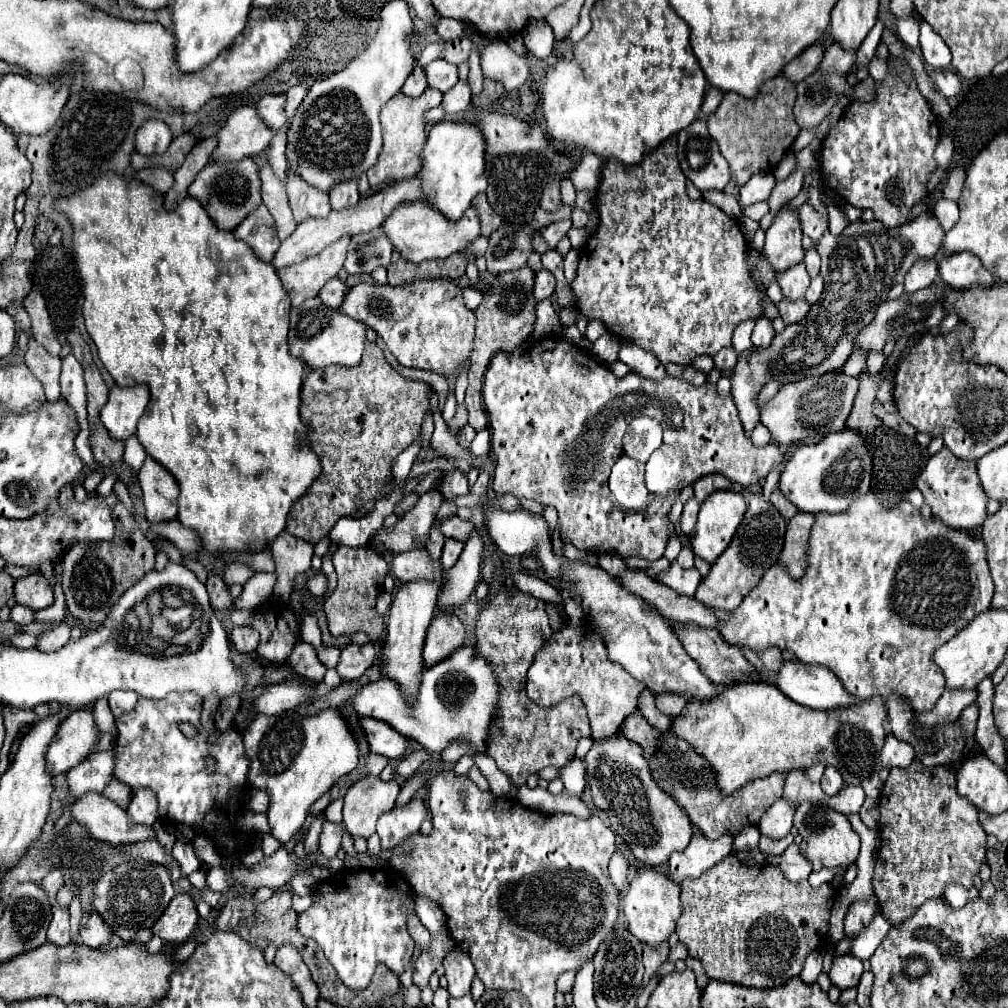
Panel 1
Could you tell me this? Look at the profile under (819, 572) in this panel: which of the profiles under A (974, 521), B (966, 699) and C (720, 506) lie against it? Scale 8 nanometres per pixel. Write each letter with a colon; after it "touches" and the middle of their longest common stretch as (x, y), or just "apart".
A: touches (948, 524)
B: touches (934, 706)
C: apart

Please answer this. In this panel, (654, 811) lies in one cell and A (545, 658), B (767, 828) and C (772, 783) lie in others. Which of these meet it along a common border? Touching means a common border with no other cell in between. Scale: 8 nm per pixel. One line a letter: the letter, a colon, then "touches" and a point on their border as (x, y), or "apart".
A: touches (606, 736)
B: apart
C: touches (680, 806)

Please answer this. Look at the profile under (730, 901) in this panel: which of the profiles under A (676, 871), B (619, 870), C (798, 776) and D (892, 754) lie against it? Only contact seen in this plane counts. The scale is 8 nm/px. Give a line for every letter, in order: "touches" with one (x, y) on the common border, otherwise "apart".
A: touches (706, 870)
B: apart
C: apart
D: apart

